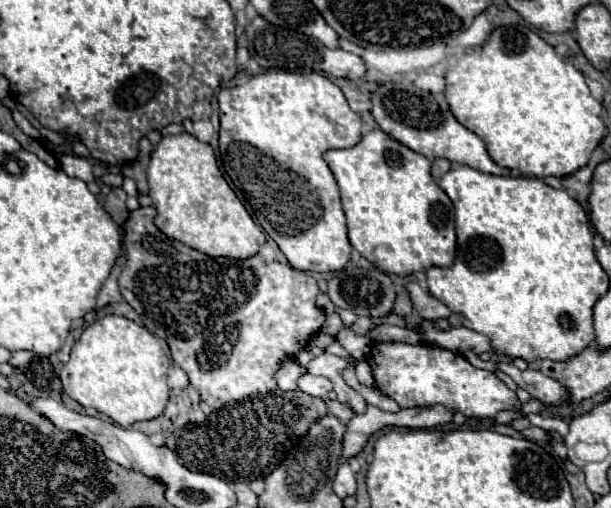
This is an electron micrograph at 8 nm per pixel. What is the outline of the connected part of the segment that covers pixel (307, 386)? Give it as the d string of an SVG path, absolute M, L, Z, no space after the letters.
M310 373L300 377L298 385L300 385L300 391L304 391L308 395L314 395L314 397L326 397L332 391L332 381L330 379L316 377L316 375L310 375Z

